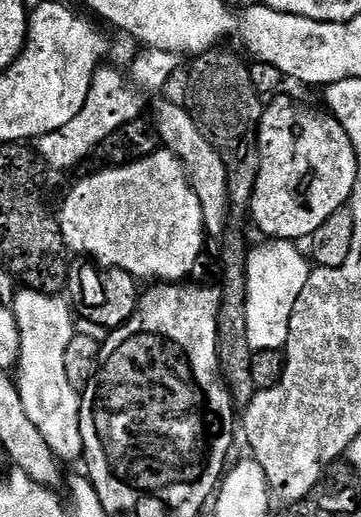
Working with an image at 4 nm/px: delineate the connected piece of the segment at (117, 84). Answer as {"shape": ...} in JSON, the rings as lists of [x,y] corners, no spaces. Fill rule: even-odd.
{"shape":[[[100,68],[93,76],[89,96],[81,112],[77,112],[77,116],[69,120],[64,128],[36,139],[35,147],[52,171],[65,170],[73,167],[78,160],[87,157],[91,150],[97,150],[111,133],[117,132],[126,122],[138,119],[140,114],[139,102],[135,99],[130,84],[123,79],[122,72]]]}

